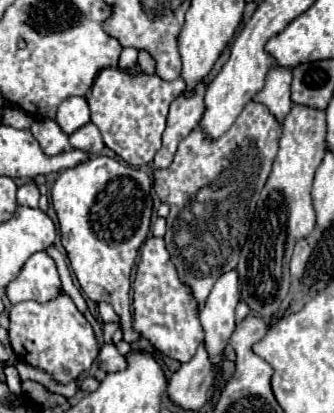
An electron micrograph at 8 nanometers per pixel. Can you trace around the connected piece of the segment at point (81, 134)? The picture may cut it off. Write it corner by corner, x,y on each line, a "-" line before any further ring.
87,123
83,125
81,129
77,129
75,133
69,135
69,141
75,149
81,149
81,151
87,151
91,155
97,155
101,153
101,149
105,147
103,143
103,137
101,137
101,131
95,123

